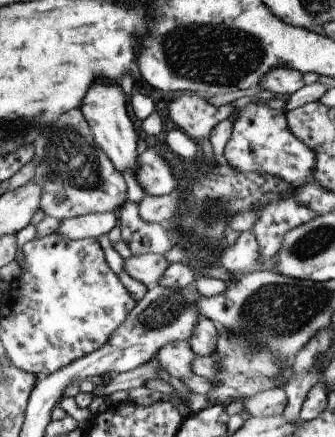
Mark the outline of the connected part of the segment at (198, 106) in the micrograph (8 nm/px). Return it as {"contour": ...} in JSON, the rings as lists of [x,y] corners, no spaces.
{"contour":[[[191,92],[178,93],[176,99],[166,100],[160,106],[168,110],[169,118],[195,142],[206,141],[220,121],[237,111],[230,104],[214,107]]]}

